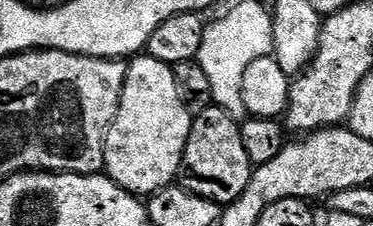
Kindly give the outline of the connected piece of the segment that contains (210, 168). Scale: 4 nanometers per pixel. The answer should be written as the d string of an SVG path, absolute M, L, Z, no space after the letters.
M211 107L193 119L190 138L186 142L184 157L180 163L179 187L190 194L227 206L246 190L254 167L247 156L240 134L241 125L222 108Z

